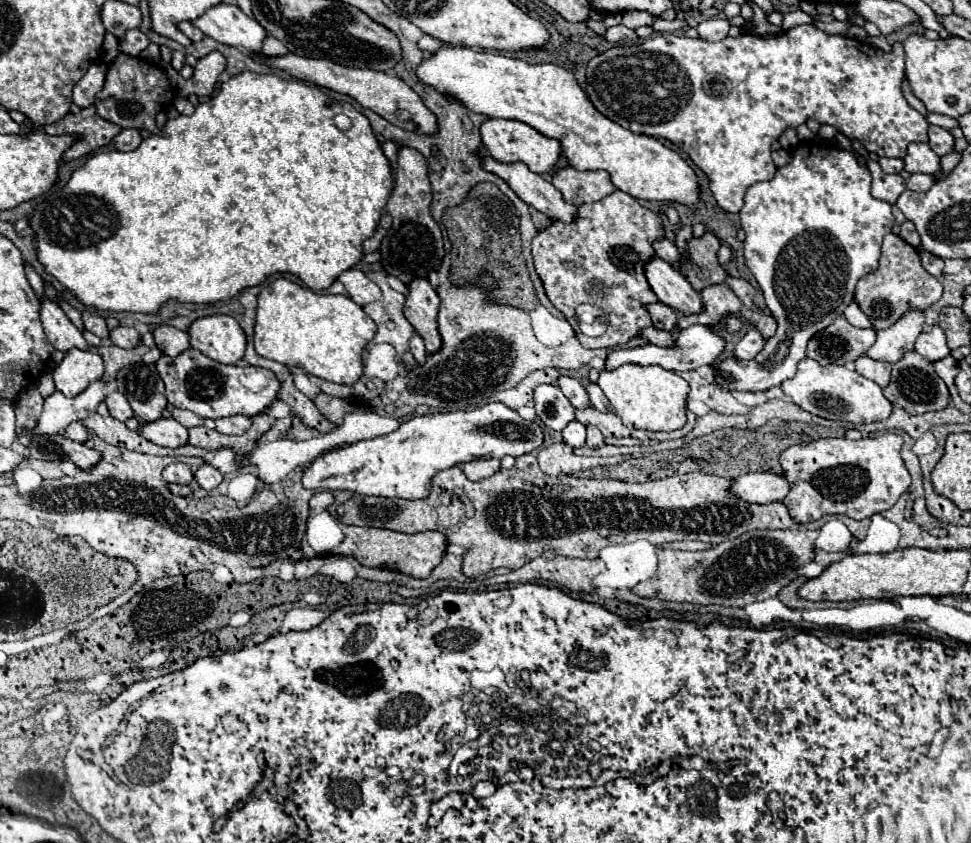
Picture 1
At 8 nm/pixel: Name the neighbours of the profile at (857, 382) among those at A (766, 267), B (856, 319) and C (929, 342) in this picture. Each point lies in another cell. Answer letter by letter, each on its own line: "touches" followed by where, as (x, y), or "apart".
A: touches (795, 372)
B: apart
C: apart

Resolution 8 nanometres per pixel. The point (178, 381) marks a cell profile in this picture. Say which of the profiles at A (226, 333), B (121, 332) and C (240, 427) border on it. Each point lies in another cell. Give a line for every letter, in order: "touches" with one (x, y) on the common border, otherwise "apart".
A: touches (214, 359)
B: apart
C: touches (234, 415)

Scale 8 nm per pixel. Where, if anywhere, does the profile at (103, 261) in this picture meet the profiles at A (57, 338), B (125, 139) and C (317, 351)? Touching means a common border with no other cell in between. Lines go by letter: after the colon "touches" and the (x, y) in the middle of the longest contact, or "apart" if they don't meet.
A: apart
B: touches (129, 150)
C: touches (309, 288)

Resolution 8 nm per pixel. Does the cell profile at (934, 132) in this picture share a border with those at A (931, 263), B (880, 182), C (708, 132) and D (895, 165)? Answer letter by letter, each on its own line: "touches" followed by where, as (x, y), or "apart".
A: apart
B: apart
C: touches (927, 134)
D: apart

